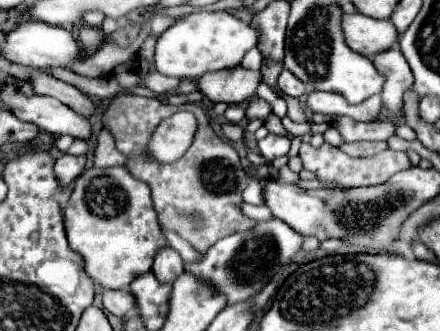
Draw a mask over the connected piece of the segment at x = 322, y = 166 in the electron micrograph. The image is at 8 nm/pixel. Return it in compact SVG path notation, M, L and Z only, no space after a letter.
M303 143L301 149L299 149L299 157L303 161L303 167L307 171L313 171L321 181L325 183L337 183L337 185L343 185L343 187L367 187L367 185L381 185L385 183L391 175L395 175L397 171L403 171L403 169L409 169L411 163L407 159L407 153L399 153L399 151L391 151L391 149L385 149L373 157L349 157L347 153L343 153L341 149L329 145L329 143L323 143L319 149L315 149L313 145L309 143Z

